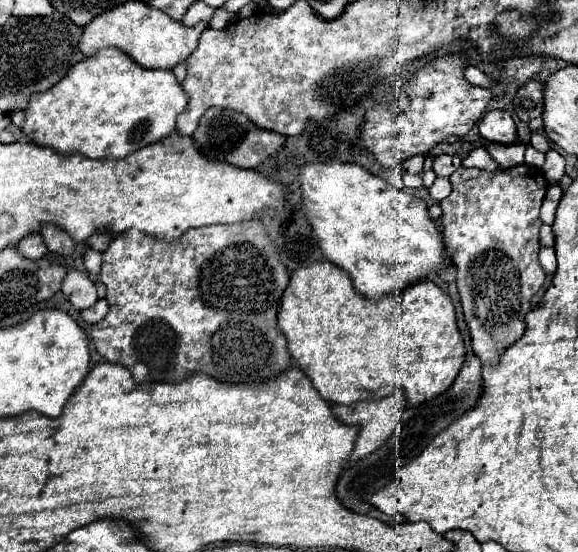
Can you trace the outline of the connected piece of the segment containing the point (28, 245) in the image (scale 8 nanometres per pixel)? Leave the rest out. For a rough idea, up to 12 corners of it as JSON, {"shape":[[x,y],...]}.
{"shape":[[41,234],[23,238],[17,250],[29,260],[47,254]]}

